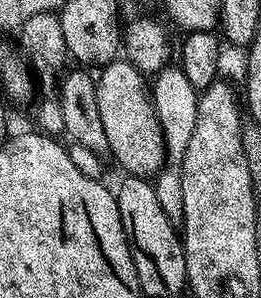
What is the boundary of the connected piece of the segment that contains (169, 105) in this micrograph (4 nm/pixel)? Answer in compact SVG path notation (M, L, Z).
M167 65L161 72L155 74L150 85L153 107L156 111L157 122L160 123L165 159L155 173L152 184L156 191L156 199L160 202L170 222L176 227L181 226L184 207L183 165L187 155L189 140L196 129L196 111L198 110L199 92L188 77L184 75L181 66Z

